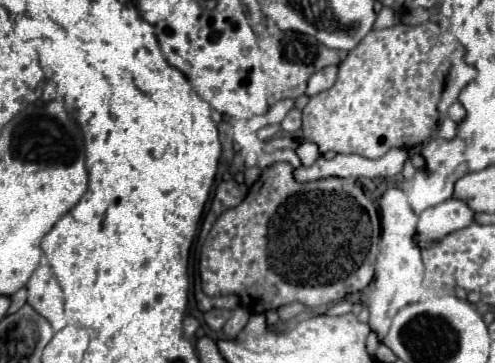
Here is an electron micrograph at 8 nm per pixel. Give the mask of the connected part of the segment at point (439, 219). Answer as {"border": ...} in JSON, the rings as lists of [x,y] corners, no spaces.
{"border":[[[447,199],[441,205],[429,207],[419,215],[417,241],[421,247],[441,241],[451,231],[463,229],[475,221],[475,211],[459,199]]]}

